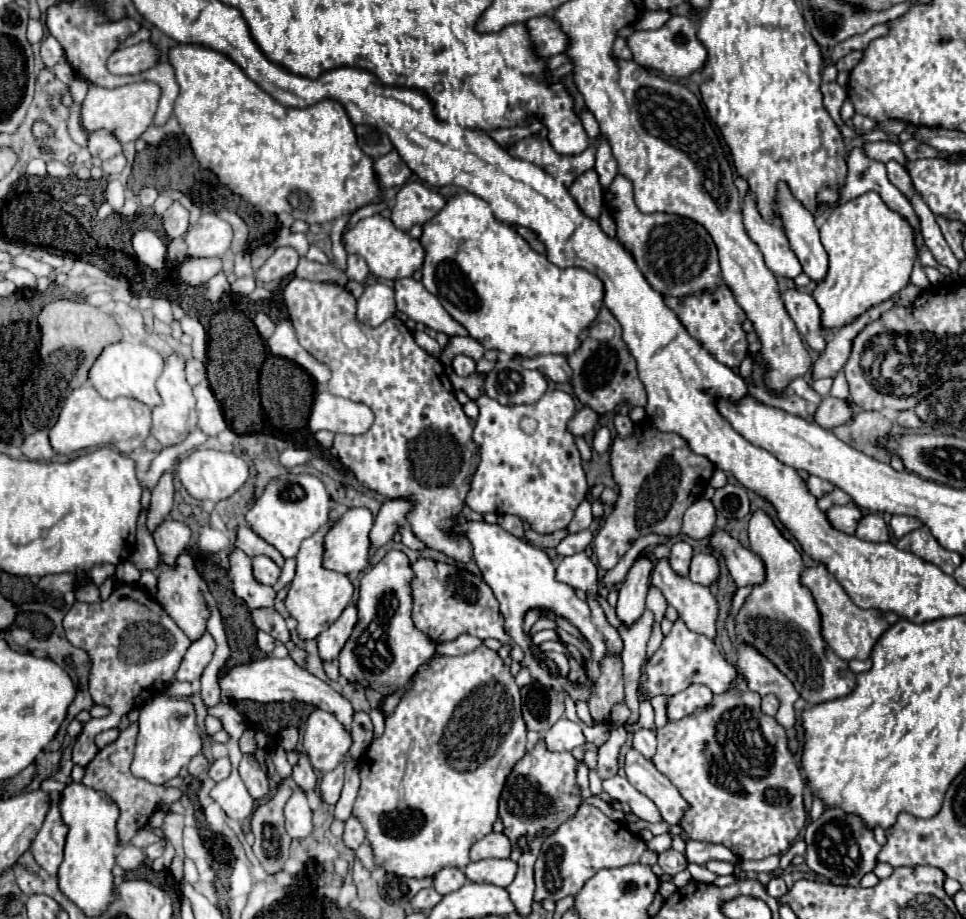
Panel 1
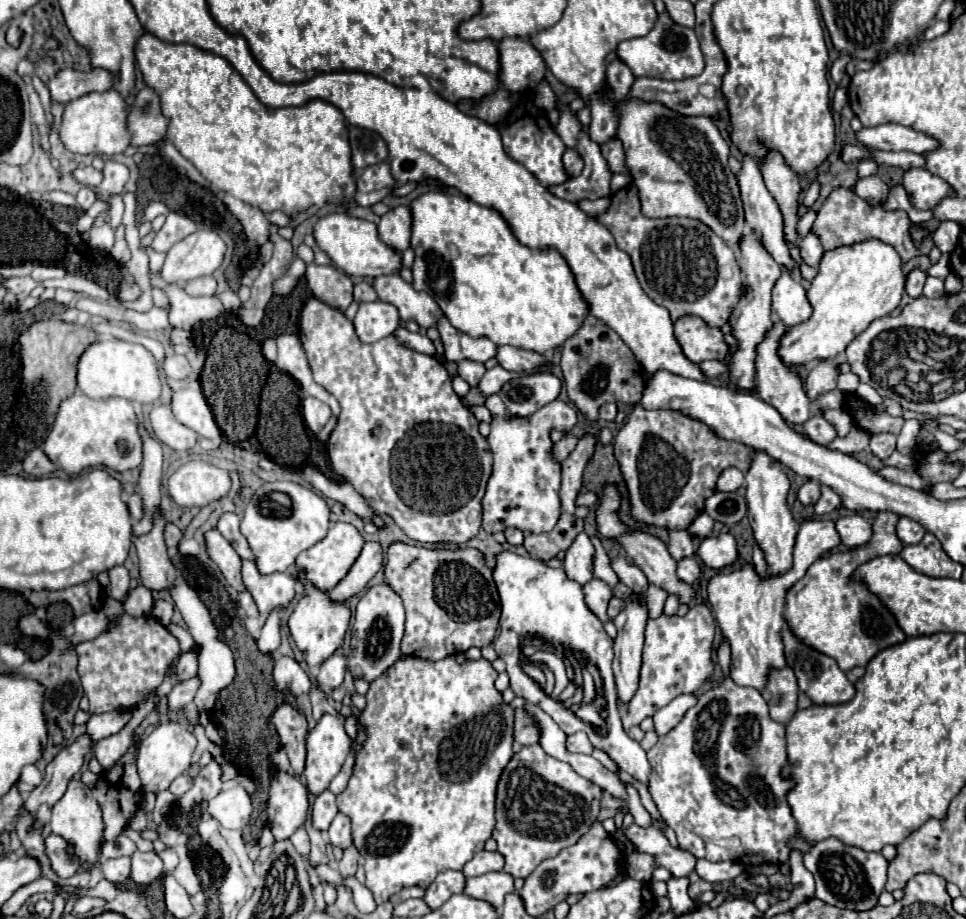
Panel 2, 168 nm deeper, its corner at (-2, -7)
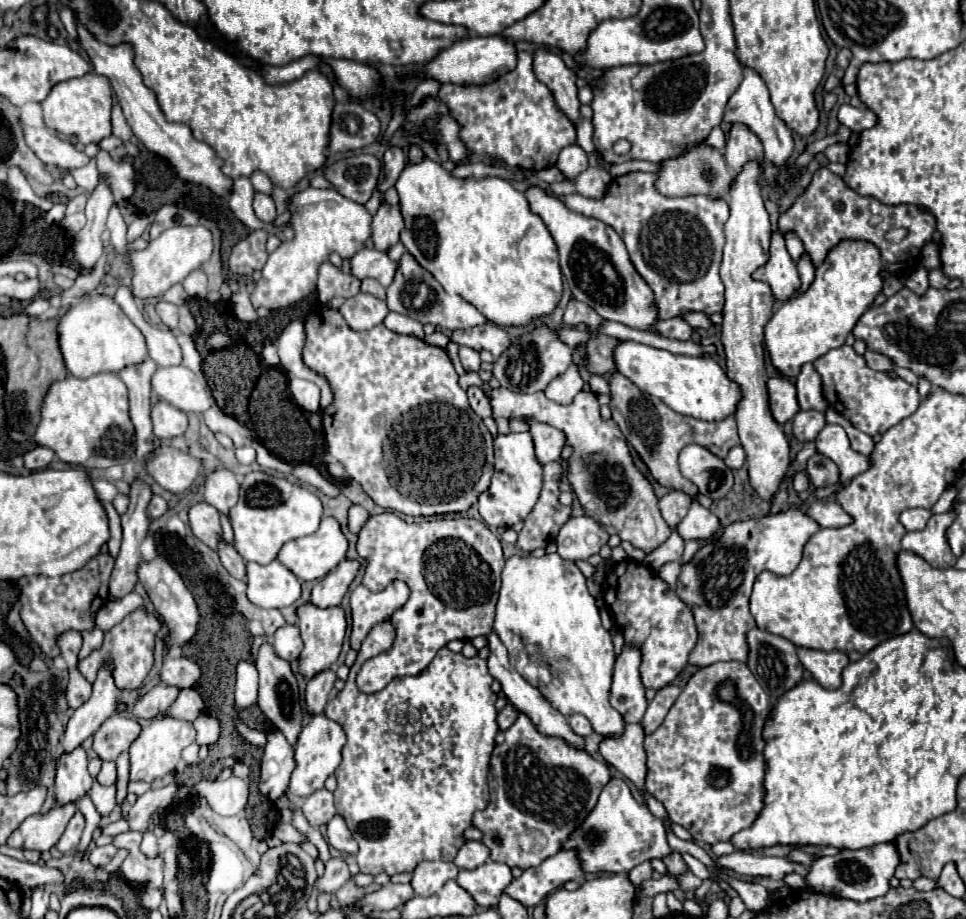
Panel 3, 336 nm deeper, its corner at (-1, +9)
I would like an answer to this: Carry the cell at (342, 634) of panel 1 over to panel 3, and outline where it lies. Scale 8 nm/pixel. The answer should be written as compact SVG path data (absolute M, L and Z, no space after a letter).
M325 670L325 672L317 674L315 678L311 678L311 680L307 682L305 704L307 704L307 712L309 712L311 716L323 714L335 680L337 680L337 676L333 674L333 670Z

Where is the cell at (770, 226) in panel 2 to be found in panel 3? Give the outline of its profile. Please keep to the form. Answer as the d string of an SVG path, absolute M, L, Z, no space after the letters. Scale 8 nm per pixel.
M733 124L729 130L727 138L727 150L725 150L725 160L735 172L743 168L747 160L763 160L763 146L759 136L755 136L747 126L743 124Z

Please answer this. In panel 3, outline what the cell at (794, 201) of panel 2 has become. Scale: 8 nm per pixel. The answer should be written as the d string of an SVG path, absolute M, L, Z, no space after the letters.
M743 68L743 82L735 90L735 94L729 98L723 122L743 122L743 124L747 124L761 138L763 148L765 148L765 158L771 160L775 166L785 166L787 164L787 160L793 152L791 130L775 114L775 108L769 100L769 90L765 86L765 80L753 68Z

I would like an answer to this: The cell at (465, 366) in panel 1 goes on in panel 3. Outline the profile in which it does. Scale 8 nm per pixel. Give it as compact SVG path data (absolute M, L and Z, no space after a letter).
M461 346L459 348L459 360L465 368L465 372L479 372L479 352L473 350L473 348L467 348L467 346Z

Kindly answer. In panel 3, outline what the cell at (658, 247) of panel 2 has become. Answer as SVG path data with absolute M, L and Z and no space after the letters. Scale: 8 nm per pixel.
M629 172L611 182L605 198L565 196L571 212L597 218L611 226L627 246L631 264L653 290L657 318L675 318L683 312L715 314L723 310L723 282L719 278L721 252L725 244L723 226L729 218L729 206L723 198L703 194L669 198L655 188L655 174Z

